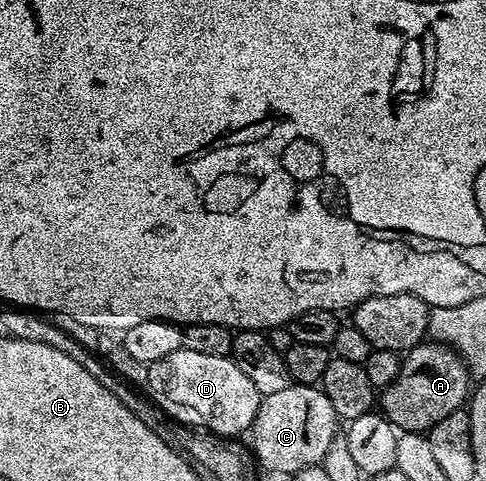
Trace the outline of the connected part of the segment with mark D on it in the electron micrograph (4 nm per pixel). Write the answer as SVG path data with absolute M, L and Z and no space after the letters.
M184 349L149 363L146 367L146 386L159 403L171 402L174 406L183 406L200 425L211 430L211 435L245 435L263 400L263 395L256 392L252 380L248 380L248 376L244 376L244 372L236 368L233 358L208 356Z

